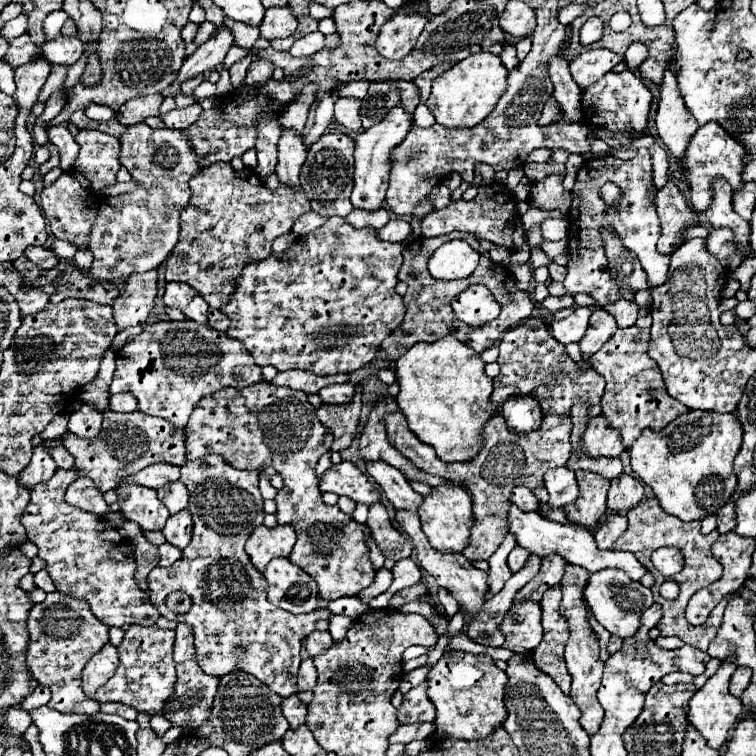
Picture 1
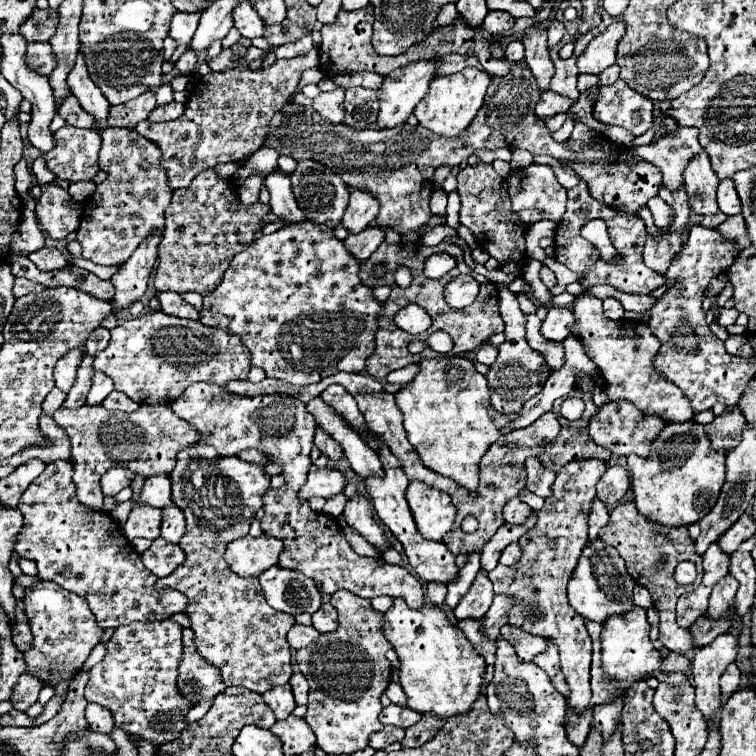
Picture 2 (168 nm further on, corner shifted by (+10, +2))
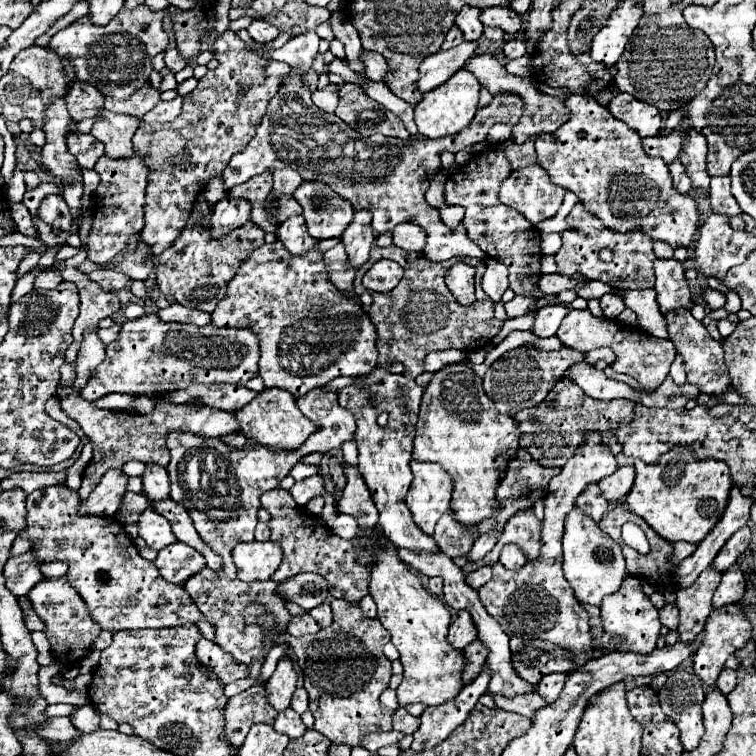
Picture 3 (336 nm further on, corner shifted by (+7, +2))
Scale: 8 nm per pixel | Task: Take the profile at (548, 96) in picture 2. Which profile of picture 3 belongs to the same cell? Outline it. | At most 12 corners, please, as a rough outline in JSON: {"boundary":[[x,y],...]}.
{"boundary":[[591,95],[537,163],[605,227],[691,247],[697,203]]}

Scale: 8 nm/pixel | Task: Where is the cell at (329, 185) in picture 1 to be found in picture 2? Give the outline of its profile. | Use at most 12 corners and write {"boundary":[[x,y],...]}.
{"boundary":[[316,161],[290,179],[308,221],[334,229],[350,191]]}

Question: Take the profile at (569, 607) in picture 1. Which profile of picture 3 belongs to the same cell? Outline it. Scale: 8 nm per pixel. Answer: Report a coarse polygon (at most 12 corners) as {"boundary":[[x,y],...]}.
{"boundary":[[597,433],[551,479],[539,559],[493,565],[481,603],[509,637],[593,659],[589,615],[563,577],[563,525],[617,469]]}

